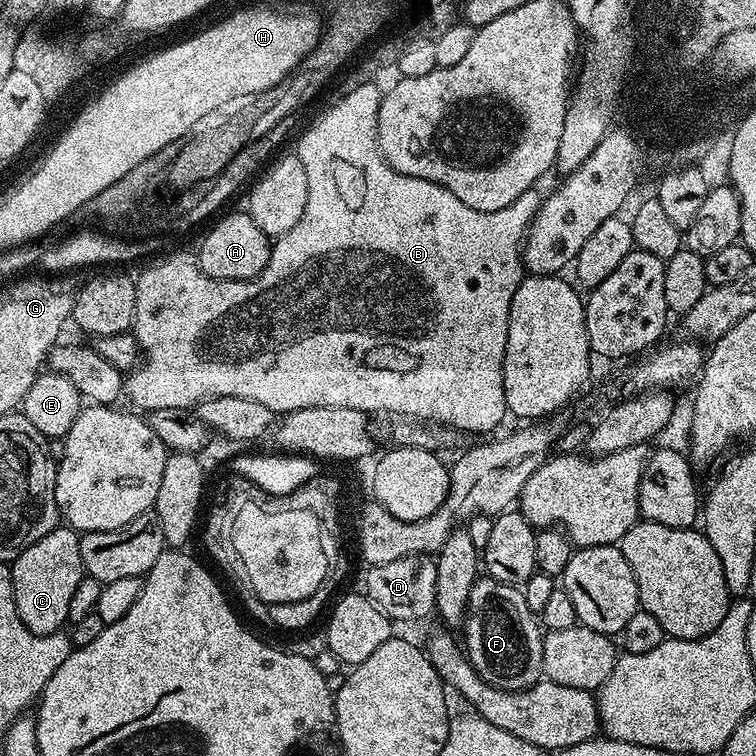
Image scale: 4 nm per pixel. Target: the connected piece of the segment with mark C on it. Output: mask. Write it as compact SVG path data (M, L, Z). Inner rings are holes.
M57 526L11 561L14 606L18 606L18 618L22 618L26 630L39 636L55 636L69 623L70 598L86 575L80 537L81 533L71 526Z

